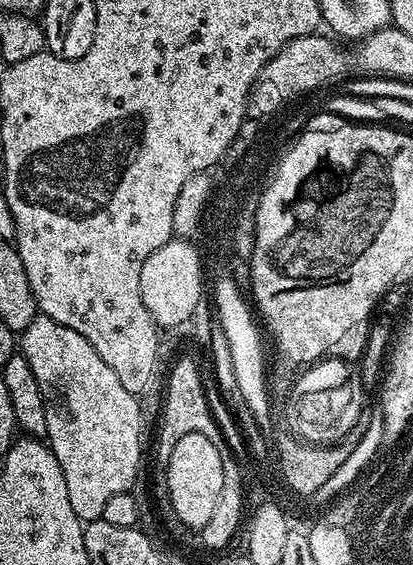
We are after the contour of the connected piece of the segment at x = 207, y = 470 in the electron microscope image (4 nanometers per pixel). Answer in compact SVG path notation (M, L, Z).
M185 434L176 444L170 445L167 456L167 496L171 499L171 508L175 516L187 528L198 530L209 522L217 507L217 498L221 494L221 454L205 434Z

